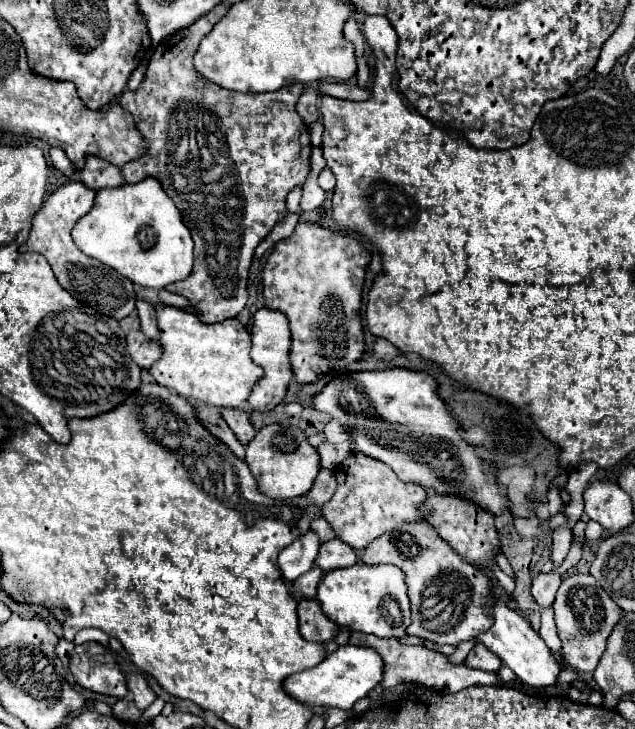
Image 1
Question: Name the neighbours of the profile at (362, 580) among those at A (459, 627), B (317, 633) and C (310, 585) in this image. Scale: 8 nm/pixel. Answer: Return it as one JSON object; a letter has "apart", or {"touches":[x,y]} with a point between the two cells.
{"A":{"touches":[404,583]},"B":{"touches":[326,614]},"C":{"touches":[318,584]}}

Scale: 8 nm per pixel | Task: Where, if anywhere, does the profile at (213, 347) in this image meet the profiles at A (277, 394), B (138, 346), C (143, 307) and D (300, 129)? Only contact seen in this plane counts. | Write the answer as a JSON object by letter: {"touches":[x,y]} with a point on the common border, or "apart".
{"A":{"touches":[255,362]},"B":{"touches":[161,352]},"C":{"touches":[157,321]},"D":{"touches":[210,322]}}

